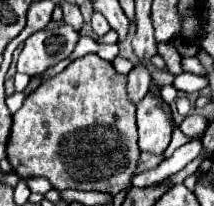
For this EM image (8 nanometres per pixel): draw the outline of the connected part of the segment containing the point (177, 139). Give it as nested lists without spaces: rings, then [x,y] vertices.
[[[176,127],[173,130],[171,142],[167,147],[166,151],[164,152],[165,159],[169,158],[177,148],[192,140],[192,138],[186,137],[186,135],[184,135],[184,133],[182,133],[180,129]]]

